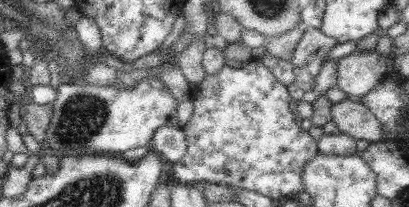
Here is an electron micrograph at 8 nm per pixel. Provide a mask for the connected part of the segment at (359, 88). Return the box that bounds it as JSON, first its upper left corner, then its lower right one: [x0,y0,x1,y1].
[335,50,393,101]

